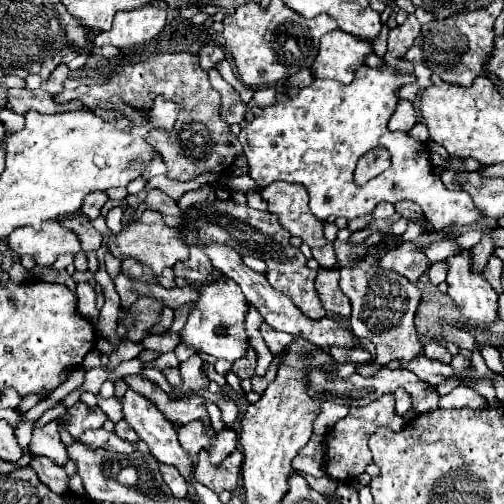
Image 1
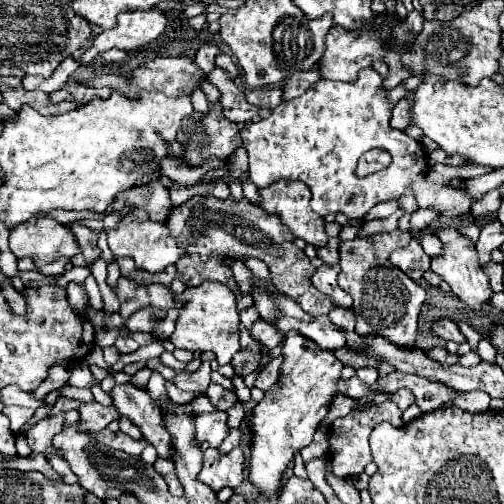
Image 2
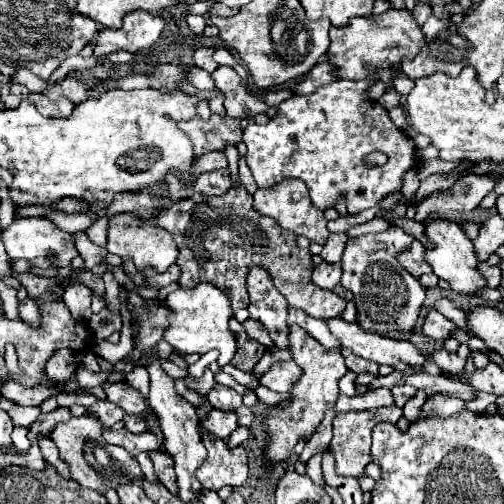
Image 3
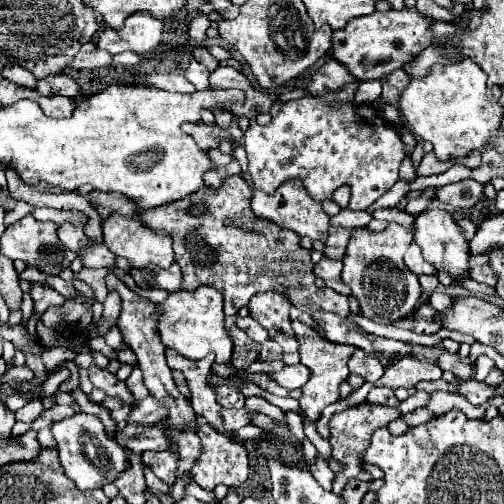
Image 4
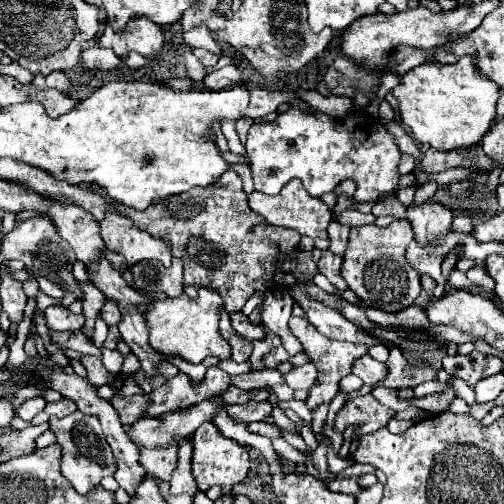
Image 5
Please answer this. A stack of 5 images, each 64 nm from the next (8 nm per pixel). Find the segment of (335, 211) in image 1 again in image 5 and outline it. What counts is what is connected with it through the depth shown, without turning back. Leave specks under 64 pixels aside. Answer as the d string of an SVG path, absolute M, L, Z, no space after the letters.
M292 106L274 120L254 122L248 132L246 152L250 156L254 188L264 194L278 194L290 180L298 178L312 196L320 198L342 180L354 178L358 184L354 200L374 202L378 196L396 190L400 180L400 150L392 134L372 116L362 114L334 120L322 112L306 114Z

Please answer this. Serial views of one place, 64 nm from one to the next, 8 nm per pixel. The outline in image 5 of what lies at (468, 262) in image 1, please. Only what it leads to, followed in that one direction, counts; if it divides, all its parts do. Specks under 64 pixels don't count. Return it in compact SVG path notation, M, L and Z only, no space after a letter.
M426 200L424 204L410 204L406 208L408 222L412 224L414 238L420 244L436 240L440 234L450 232L452 212L438 204L436 200Z

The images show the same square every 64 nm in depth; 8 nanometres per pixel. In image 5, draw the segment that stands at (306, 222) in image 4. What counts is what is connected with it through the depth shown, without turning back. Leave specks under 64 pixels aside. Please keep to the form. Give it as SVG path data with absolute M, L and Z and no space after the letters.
M290 180L282 190L280 194L276 196L268 196L264 192L252 192L248 196L248 204L250 208L260 214L264 220L268 220L268 224L274 224L274 226L284 226L284 228L292 228L296 230L298 234L302 236L310 236L310 238L328 238L328 224L332 220L332 212L330 208L320 200L320 198L314 198L314 196L308 196L308 192L304 190L304 186L300 184L300 180Z

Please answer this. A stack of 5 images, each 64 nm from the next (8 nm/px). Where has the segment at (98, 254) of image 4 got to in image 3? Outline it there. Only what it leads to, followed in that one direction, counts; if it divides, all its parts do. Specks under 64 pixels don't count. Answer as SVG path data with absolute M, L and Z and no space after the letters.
M76 232L76 250L78 254L84 258L84 268L92 270L94 266L100 266L106 262L106 248L100 248L96 244L92 244L84 232Z

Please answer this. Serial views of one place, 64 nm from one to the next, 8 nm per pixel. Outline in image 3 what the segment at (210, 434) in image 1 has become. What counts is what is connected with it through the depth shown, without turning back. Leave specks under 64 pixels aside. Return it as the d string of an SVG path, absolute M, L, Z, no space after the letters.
M212 410L208 420L200 422L202 428L206 428L216 438L226 440L236 428L238 428L238 416L236 412L224 412L224 410Z

